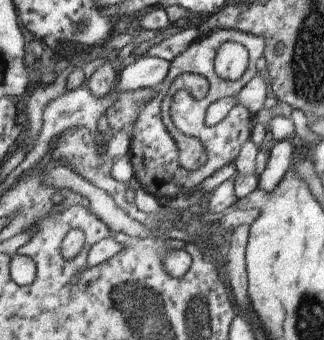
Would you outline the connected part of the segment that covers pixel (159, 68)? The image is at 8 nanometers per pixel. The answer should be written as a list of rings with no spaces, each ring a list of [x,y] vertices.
[[[142,55],[133,64],[128,64],[120,75],[120,90],[150,89],[160,84],[170,70],[170,62],[163,58]]]

